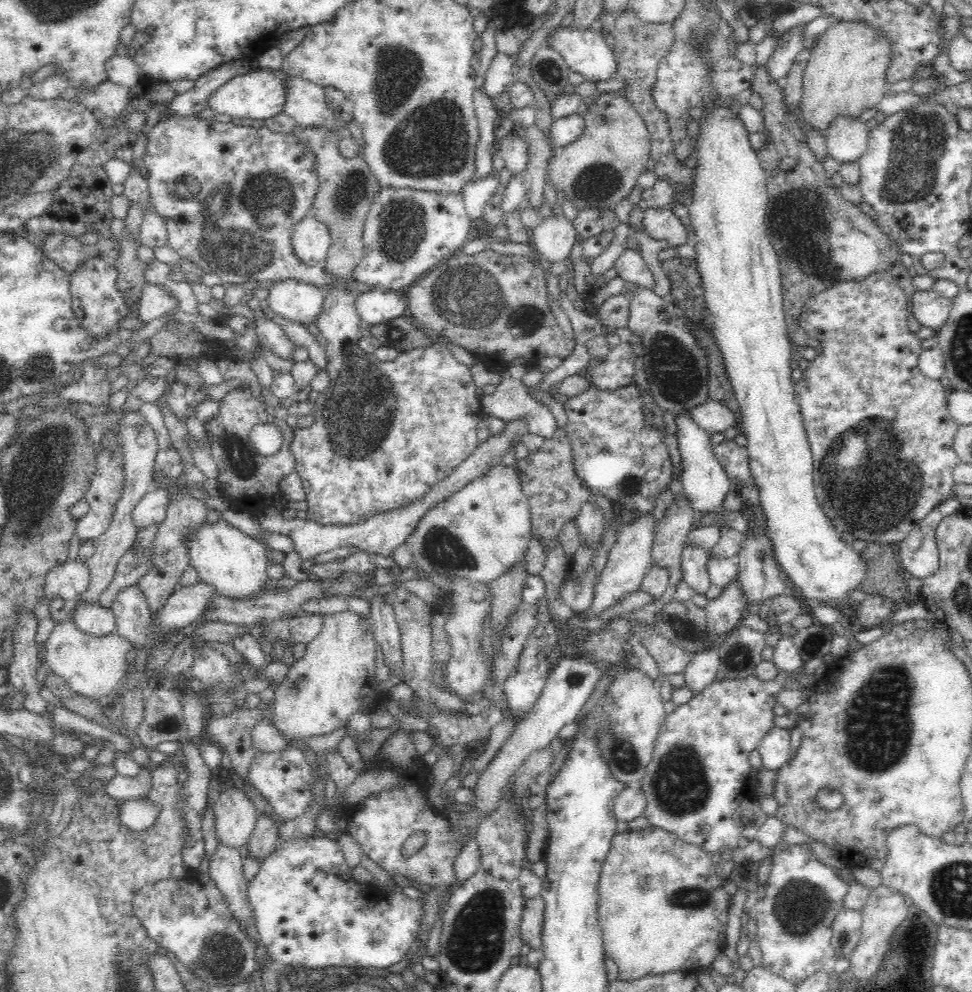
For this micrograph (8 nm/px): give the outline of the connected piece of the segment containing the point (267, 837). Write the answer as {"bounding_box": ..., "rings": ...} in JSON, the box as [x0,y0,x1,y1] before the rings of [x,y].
{"bounding_box":[248,813,279,864],"rings":[[[264,813],[258,817],[256,828],[252,832],[252,838],[248,842],[248,855],[253,860],[258,860],[261,864],[276,850],[276,842],[279,840],[278,824],[268,818]]]}

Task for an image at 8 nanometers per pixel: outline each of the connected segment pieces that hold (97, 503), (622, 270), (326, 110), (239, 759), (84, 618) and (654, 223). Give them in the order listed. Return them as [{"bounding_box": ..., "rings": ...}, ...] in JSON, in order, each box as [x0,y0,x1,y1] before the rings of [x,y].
[{"bounding_box":[74,435,124,541],"rings":[[[120,435],[118,448],[114,452],[102,452],[96,458],[96,472],[90,481],[89,489],[85,492],[85,500],[90,505],[90,509],[85,516],[77,520],[74,536],[82,541],[88,539],[96,540],[108,528],[114,514],[115,506],[122,494],[124,484],[124,464],[123,446],[121,445]]]},{"bounding_box":[613,249,656,292],"rings":[[[626,249],[613,267],[618,271],[620,278],[655,292],[656,281],[653,272],[648,269],[640,250]]]},{"bounding_box":[284,78,351,135],"rings":[[[291,78],[291,83],[284,92],[284,114],[292,117],[298,125],[323,126],[336,134],[346,135],[346,122],[351,117],[349,109],[333,112],[327,105],[324,88],[318,84],[309,84],[297,78]]]},{"bounding_box":[204,709,260,782],"rings":[[[236,709],[232,714],[220,718],[208,718],[204,729],[208,738],[226,749],[232,760],[231,773],[244,782],[250,782],[248,773],[255,755],[251,732],[260,722],[260,709]]]},{"bounding_box":[70,602,117,637],"rings":[[[81,602],[72,612],[70,619],[74,621],[74,625],[80,631],[92,637],[101,637],[117,632],[113,611],[110,608],[102,609],[99,603]]]},{"bounding_box":[642,203,691,246],"rings":[[[649,203],[649,206],[643,210],[642,215],[642,230],[650,238],[656,240],[666,240],[672,246],[688,244],[691,237],[688,236],[688,231],[680,222],[680,219],[668,208],[660,208]]]}]

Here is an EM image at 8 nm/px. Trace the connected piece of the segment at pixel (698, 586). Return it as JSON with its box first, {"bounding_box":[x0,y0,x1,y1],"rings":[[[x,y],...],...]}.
{"bounding_box":[680,540,711,594],"rings":[[[687,540],[680,554],[680,571],[682,580],[697,594],[705,594],[710,588],[711,580],[708,577],[706,562],[710,552],[692,544]]]}

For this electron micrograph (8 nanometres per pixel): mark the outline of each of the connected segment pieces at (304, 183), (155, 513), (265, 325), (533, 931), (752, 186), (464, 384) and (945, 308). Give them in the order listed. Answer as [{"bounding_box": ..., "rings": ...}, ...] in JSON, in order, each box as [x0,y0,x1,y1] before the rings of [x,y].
[{"bounding_box":[143,115,332,287],"rings":[[[200,115],[195,118],[194,116],[186,116],[184,118],[174,117],[173,119],[168,119],[165,121],[160,121],[159,123],[155,123],[153,127],[149,127],[147,129],[147,137],[148,137],[148,144],[146,147],[145,155],[143,156],[144,159],[144,168],[148,170],[148,178],[147,183],[149,186],[149,205],[145,208],[146,211],[153,210],[158,214],[162,215],[165,219],[166,226],[167,226],[167,245],[172,247],[180,256],[183,256],[186,260],[193,262],[196,266],[199,266],[204,273],[214,273],[217,274],[221,278],[222,284],[229,283],[229,284],[240,284],[241,282],[258,282],[263,281],[266,282],[268,280],[276,282],[278,280],[286,280],[286,278],[292,278],[304,282],[308,282],[310,284],[314,284],[316,286],[322,287],[324,284],[330,284],[332,279],[330,279],[330,275],[328,273],[324,273],[321,267],[313,267],[308,265],[302,265],[300,261],[298,261],[298,257],[294,255],[294,249],[292,249],[292,243],[290,242],[292,231],[295,229],[295,226],[312,210],[314,198],[316,196],[316,192],[318,190],[318,175],[316,174],[316,169],[314,169],[314,157],[312,157],[312,153],[310,153],[310,149],[306,148],[306,145],[302,145],[298,137],[292,135],[292,133],[284,134],[274,132],[270,130],[266,125],[263,127],[252,127],[252,126],[236,126],[233,123],[229,122],[217,122],[214,119],[204,119]]]},{"bounding_box":[130,489,170,530],"rings":[[[154,489],[141,496],[130,512],[130,519],[136,530],[159,525],[165,519],[168,498],[170,495],[164,489]]]},{"bounding_box":[254,313,293,359],"rings":[[[259,313],[254,318],[255,334],[262,346],[270,349],[280,358],[292,359],[293,343],[285,336],[282,328],[272,320],[267,320]]]},{"bounding_box":[519,896,544,949],"rings":[[[541,896],[525,898],[519,932],[522,944],[528,944],[532,949],[541,948],[543,913],[544,901]]]},{"bounding_box":[689,101,868,605],"rings":[[[719,101],[718,108],[712,110],[710,114],[706,116],[706,119],[700,125],[699,135],[694,137],[695,143],[695,154],[697,158],[697,165],[695,166],[694,181],[691,192],[689,192],[689,213],[691,220],[691,227],[693,228],[694,244],[697,262],[697,269],[701,276],[704,299],[708,306],[709,323],[711,324],[711,332],[715,339],[716,345],[718,346],[719,352],[722,354],[724,359],[725,370],[729,377],[733,392],[736,400],[738,401],[738,411],[740,415],[740,431],[748,440],[746,449],[748,450],[749,464],[750,467],[750,478],[752,483],[756,486],[758,491],[758,501],[760,501],[761,513],[765,519],[764,527],[765,533],[770,540],[772,554],[776,565],[780,568],[781,574],[790,580],[790,583],[795,586],[796,596],[804,597],[808,600],[814,600],[814,602],[824,603],[829,605],[844,601],[850,598],[851,594],[860,589],[865,583],[868,568],[862,557],[861,552],[855,551],[852,545],[843,541],[841,534],[836,530],[833,522],[824,514],[821,509],[817,496],[815,495],[814,488],[814,475],[813,475],[813,455],[808,439],[808,434],[805,431],[805,426],[802,418],[801,406],[797,403],[796,383],[793,381],[791,368],[791,347],[790,340],[787,334],[787,325],[785,322],[785,315],[783,310],[783,297],[782,287],[780,287],[780,267],[779,260],[772,246],[772,243],[765,236],[765,216],[768,204],[768,193],[766,188],[766,177],[762,165],[756,158],[756,151],[752,148],[752,145],[748,142],[748,131],[744,129],[740,118],[736,117],[736,110],[730,110],[730,103],[723,103]]]},{"bounding_box":[289,289,484,526],"rings":[[[334,289],[325,296],[322,311],[312,323],[316,325],[322,337],[327,341],[327,345],[323,350],[327,359],[325,370],[330,378],[330,385],[319,394],[316,402],[314,402],[314,408],[311,410],[307,422],[293,428],[294,437],[289,448],[295,459],[294,470],[302,479],[307,494],[303,510],[307,518],[323,525],[348,526],[366,522],[368,518],[375,514],[402,508],[409,502],[424,496],[426,491],[429,491],[437,482],[449,477],[458,465],[461,465],[466,458],[472,455],[479,444],[476,428],[478,428],[477,424],[484,416],[484,412],[478,400],[479,395],[475,391],[476,386],[470,374],[470,368],[455,360],[450,350],[433,341],[427,347],[402,351],[400,356],[392,361],[380,361],[375,354],[366,354],[359,346],[361,317],[357,314],[355,308],[355,292],[344,291],[344,289]]]},{"bounding_box":[910,288,951,331],"rings":[[[932,288],[927,291],[915,291],[910,300],[910,307],[922,327],[937,331],[948,321],[951,300]]]}]

